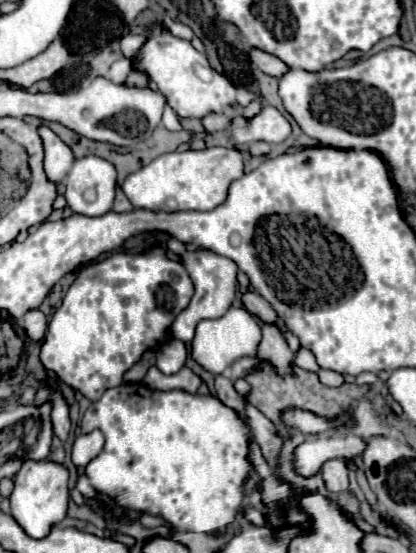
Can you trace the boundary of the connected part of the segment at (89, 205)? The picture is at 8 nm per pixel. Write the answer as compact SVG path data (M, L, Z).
M86 156L74 162L68 172L66 200L72 212L84 216L102 216L112 210L118 188L114 164L98 156Z

